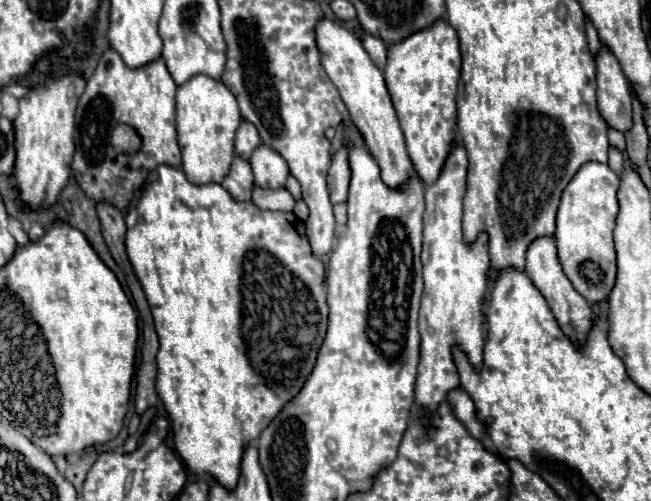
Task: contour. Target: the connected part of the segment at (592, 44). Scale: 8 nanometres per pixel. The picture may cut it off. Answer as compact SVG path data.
M586 20L586 36L588 36L588 48L596 56L596 52L600 52L600 38L588 20Z

